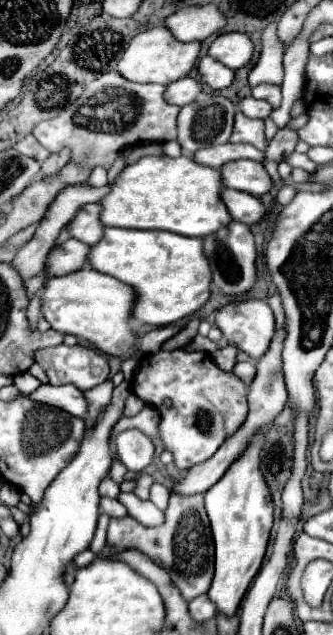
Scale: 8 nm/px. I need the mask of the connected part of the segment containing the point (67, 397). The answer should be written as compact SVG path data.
M41 385L33 393L27 395L31 401L45 403L51 407L57 407L61 411L67 411L75 417L85 417L87 413L87 401L83 399L83 393L77 391L73 385Z

